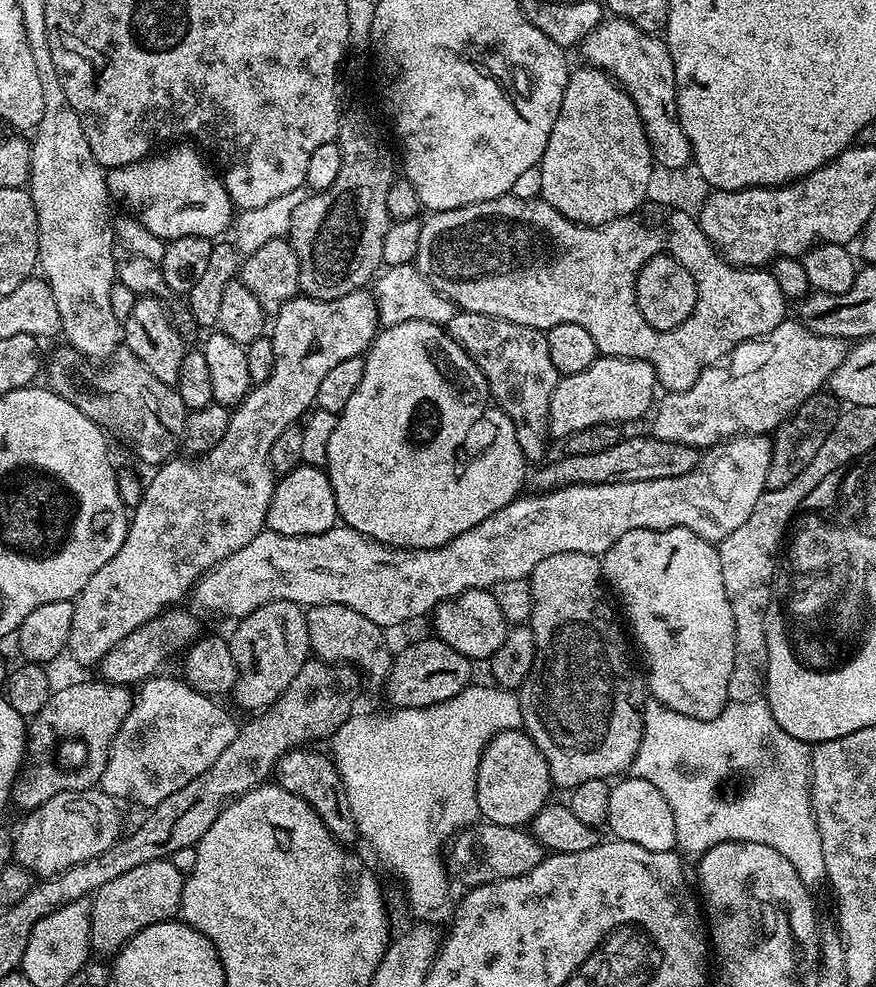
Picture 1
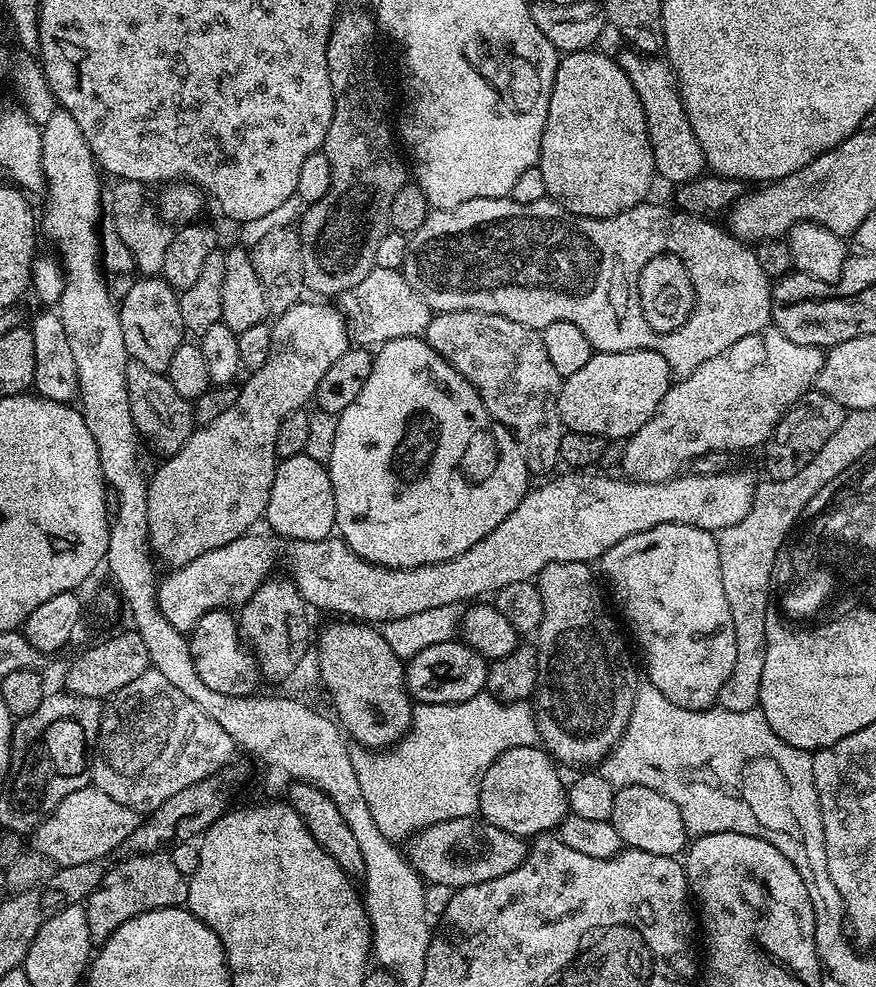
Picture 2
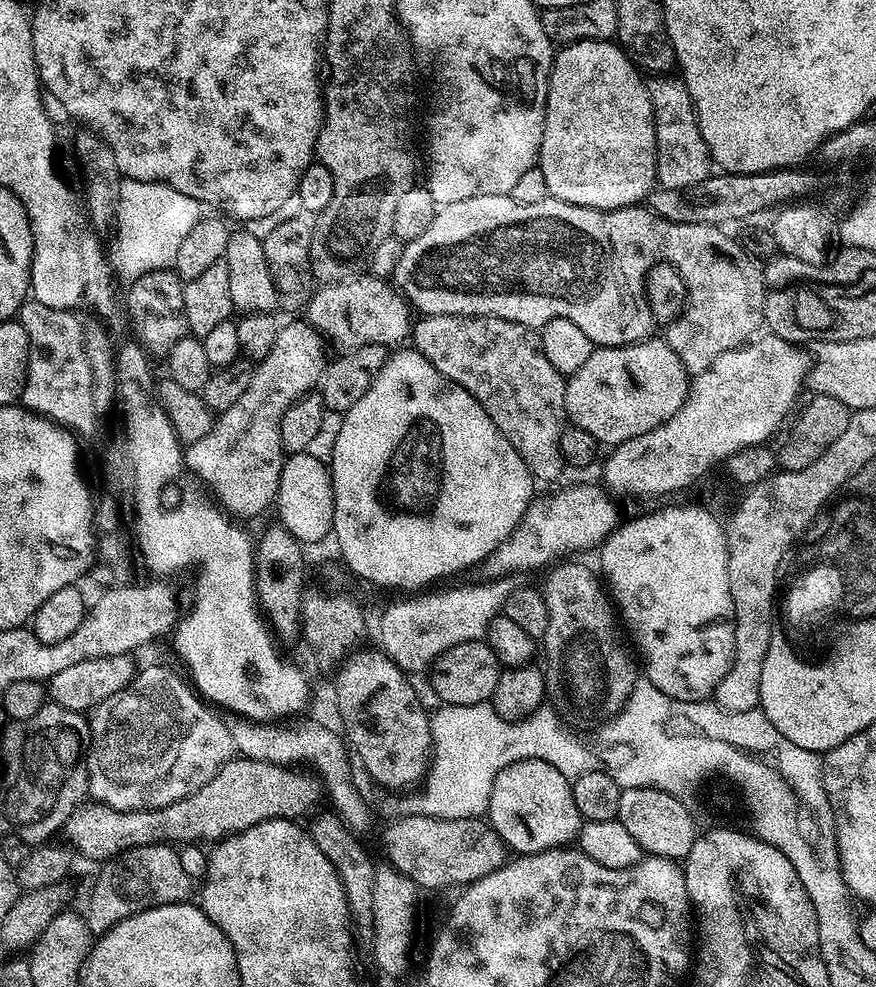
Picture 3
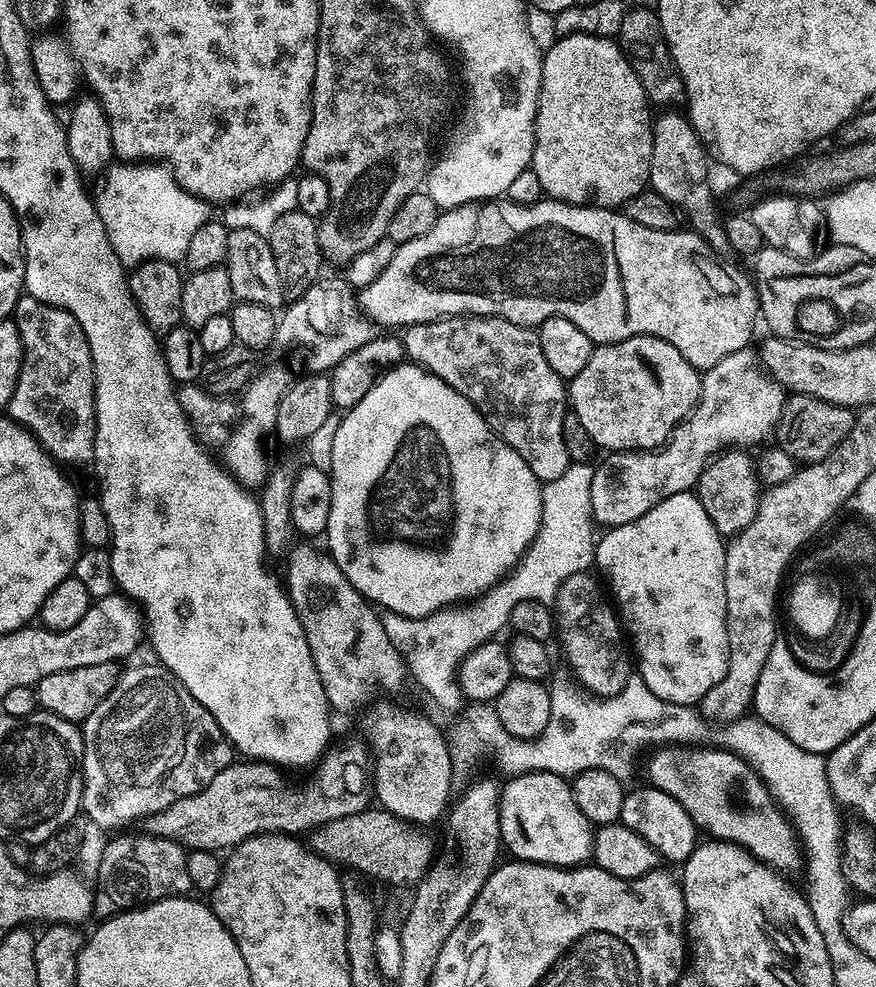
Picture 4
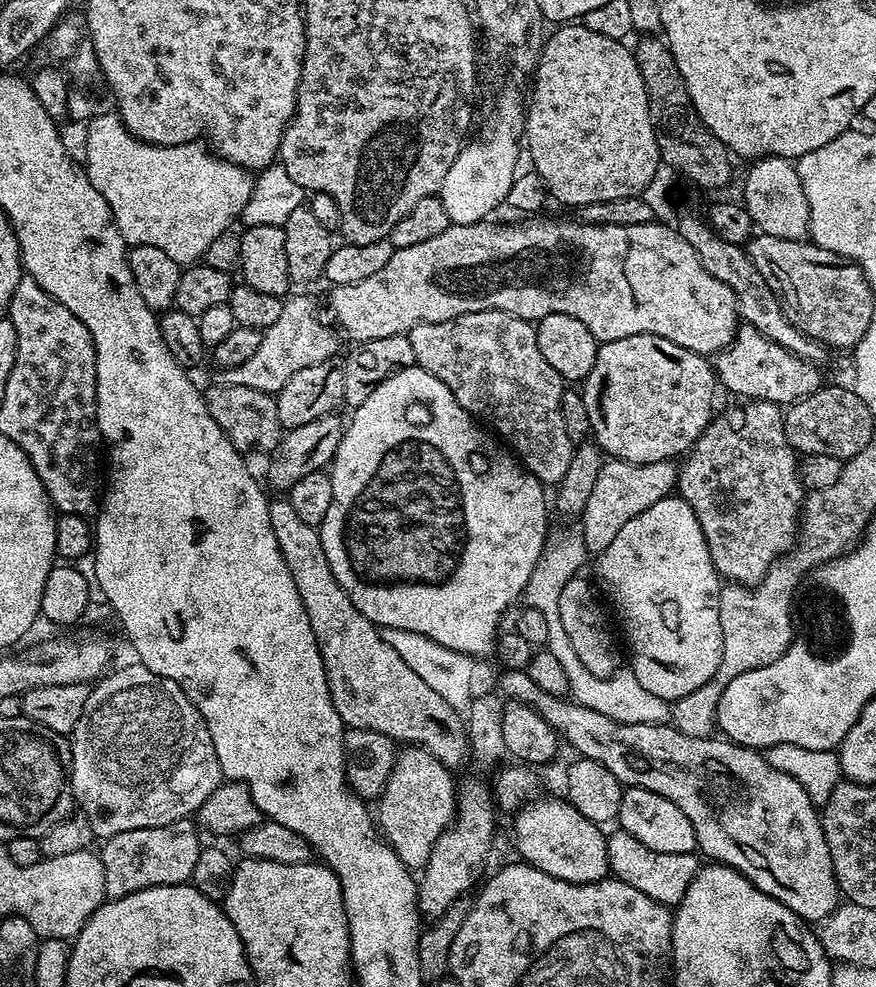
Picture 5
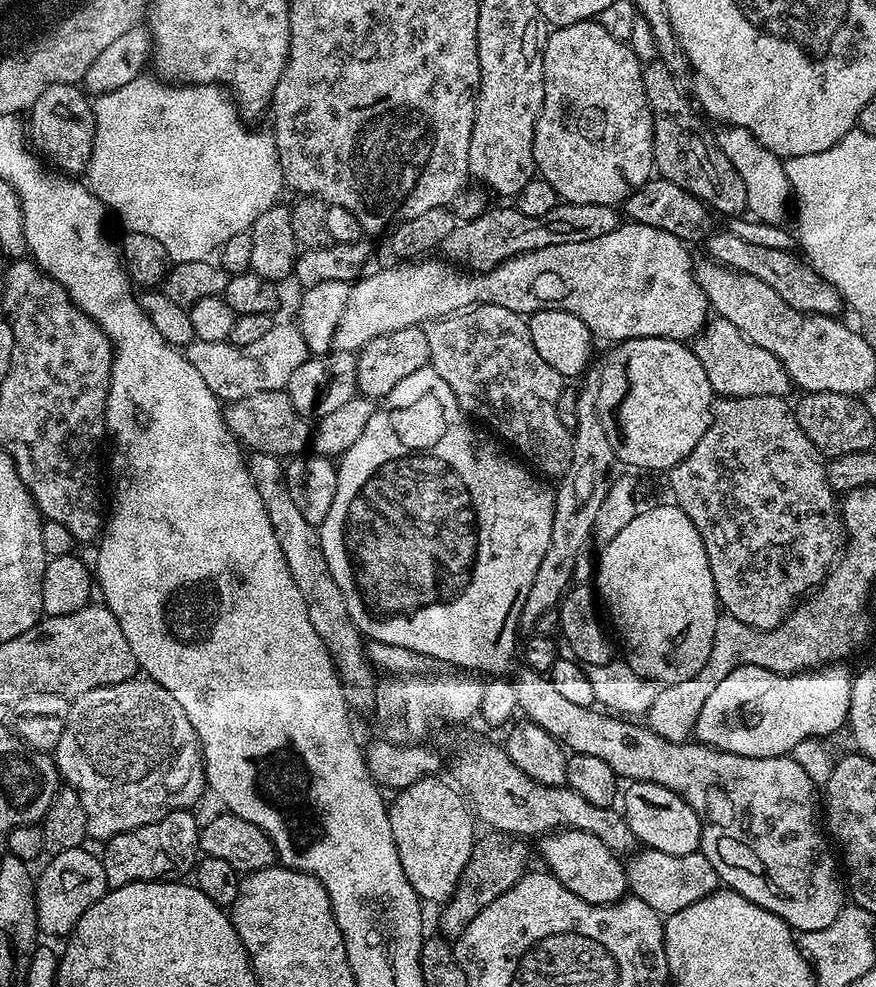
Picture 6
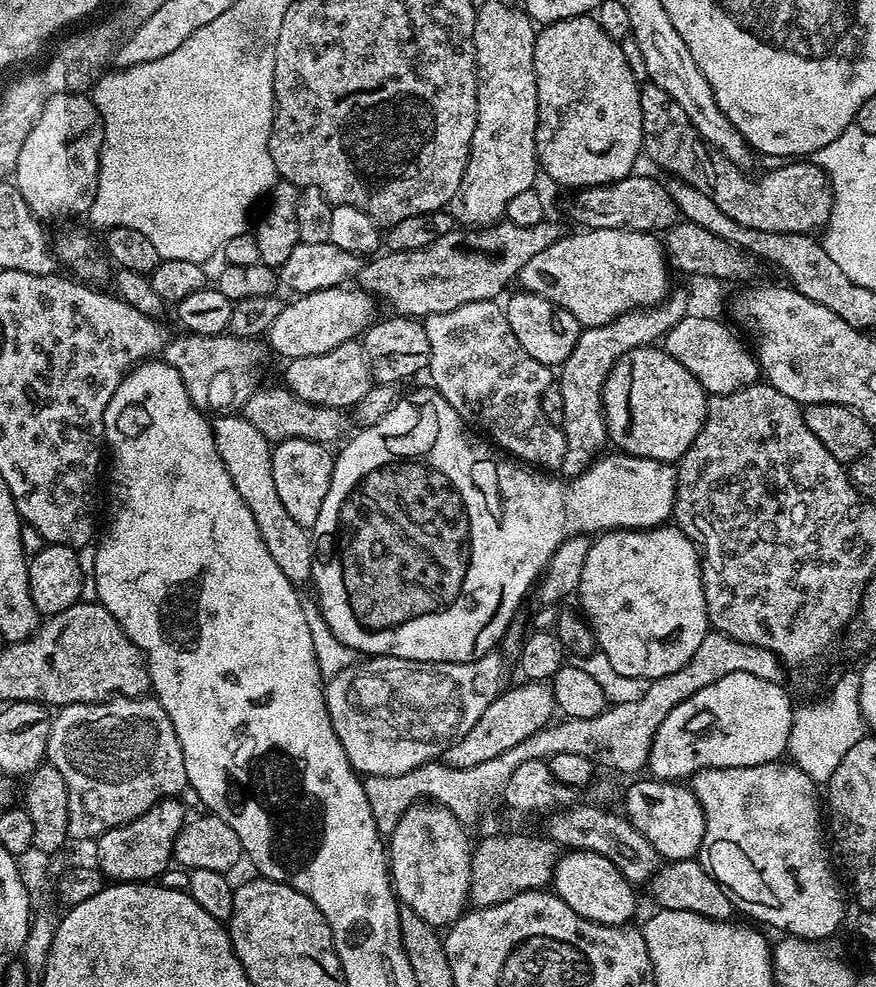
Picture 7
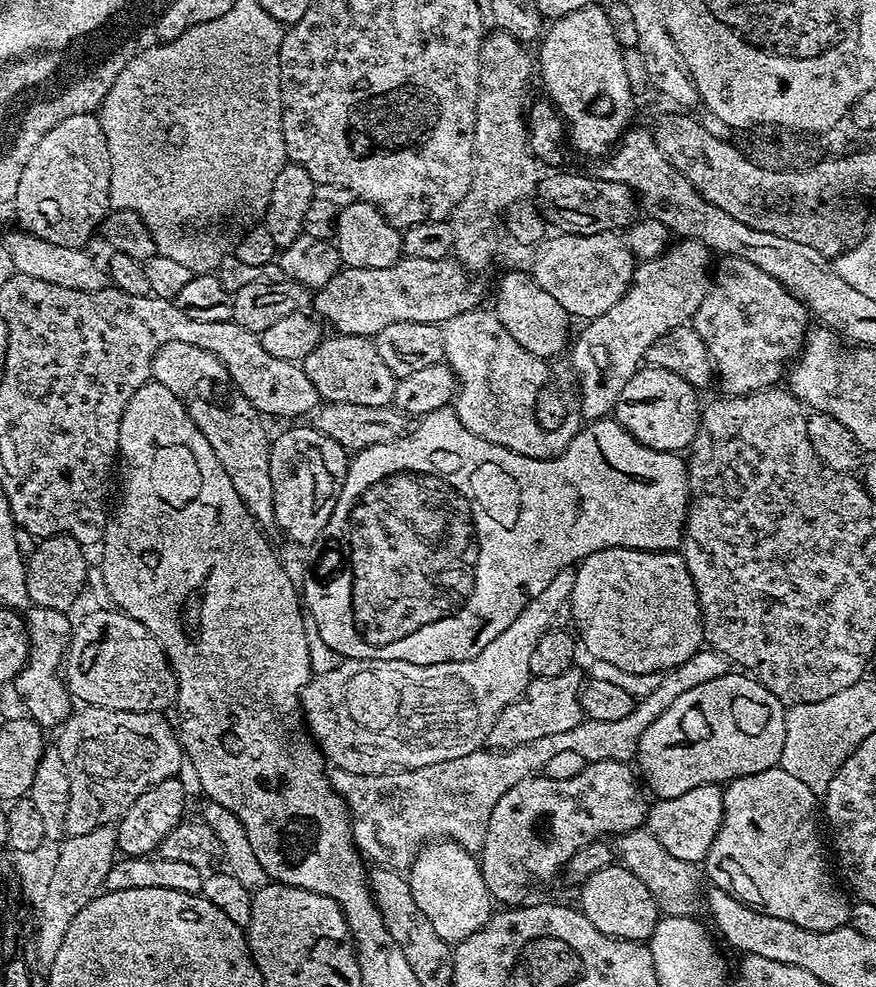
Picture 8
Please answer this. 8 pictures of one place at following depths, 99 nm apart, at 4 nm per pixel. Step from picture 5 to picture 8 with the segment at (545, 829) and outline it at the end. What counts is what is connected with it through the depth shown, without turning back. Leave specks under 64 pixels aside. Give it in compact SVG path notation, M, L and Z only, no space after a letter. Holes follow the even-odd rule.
M616 862L590 874L584 883L579 885L578 892L579 911L583 912L586 918L590 918L590 922L594 922L594 926L598 926L602 934L619 940L647 941L662 915L650 890L646 890L646 886L642 886L638 878L634 878L631 870Z

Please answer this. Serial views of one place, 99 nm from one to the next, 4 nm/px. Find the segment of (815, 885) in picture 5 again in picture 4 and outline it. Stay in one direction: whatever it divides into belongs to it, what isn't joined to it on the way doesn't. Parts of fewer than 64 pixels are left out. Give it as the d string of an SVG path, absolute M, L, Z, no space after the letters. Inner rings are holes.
M660 746L652 756L652 765L648 772L652 775L651 787L662 790L674 798L674 802L682 805L682 810L690 814L697 829L707 834L713 840L725 840L730 844L736 844L744 848L755 860L762 861L769 868L775 869L780 874L786 872L801 871L802 868L802 841L797 836L796 829L785 811L772 796L771 790L765 784L763 778L756 773L755 767L749 761L744 760L735 751L727 752L724 746L711 746L712 748L700 748L704 746Z

